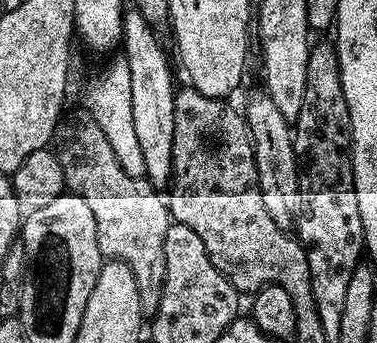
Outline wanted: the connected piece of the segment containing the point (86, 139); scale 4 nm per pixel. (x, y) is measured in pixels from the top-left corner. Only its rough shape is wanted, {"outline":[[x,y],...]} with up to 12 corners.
{"outline":[[90,114],[54,151],[94,213],[101,257],[124,260],[153,316],[168,273],[169,205],[118,166]]}

